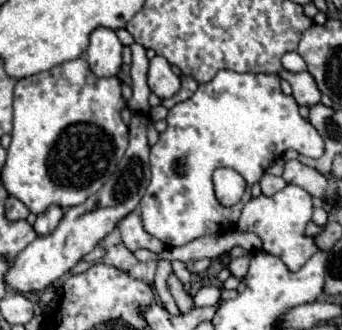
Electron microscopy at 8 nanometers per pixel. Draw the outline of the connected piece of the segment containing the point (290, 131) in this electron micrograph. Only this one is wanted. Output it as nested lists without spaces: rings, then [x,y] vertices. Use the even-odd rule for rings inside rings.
[[[220,70],[220,72],[214,76],[214,80],[206,82],[206,84],[200,84],[198,90],[194,92],[194,96],[192,96],[190,100],[176,104],[176,106],[168,112],[168,118],[166,118],[166,120],[168,120],[166,132],[162,132],[160,138],[158,138],[158,142],[150,148],[152,180],[150,180],[150,184],[148,184],[148,188],[146,188],[146,194],[144,194],[144,198],[142,198],[144,204],[140,202],[140,216],[142,216],[142,208],[144,208],[144,230],[146,230],[148,234],[156,236],[158,240],[162,240],[168,248],[184,246],[184,244],[192,242],[194,238],[200,238],[200,236],[206,236],[206,234],[216,234],[216,232],[230,232],[230,230],[234,230],[236,220],[240,218],[242,206],[250,200],[250,188],[262,178],[262,174],[266,172],[266,168],[268,168],[276,158],[280,158],[288,148],[294,148],[294,150],[300,152],[302,156],[310,156],[310,158],[320,158],[320,156],[324,154],[324,142],[320,140],[320,134],[316,132],[316,128],[312,128],[312,124],[310,124],[308,120],[300,118],[296,100],[294,100],[292,96],[284,96],[284,94],[282,94],[282,90],[280,90],[280,76],[278,76],[278,74],[238,74],[238,72],[232,72],[232,70]],[[222,166],[234,168],[234,170],[240,172],[240,174],[246,178],[246,182],[248,182],[248,188],[246,188],[244,198],[242,198],[236,206],[230,206],[230,208],[224,208],[224,206],[220,206],[220,204],[216,202],[214,188],[212,188],[212,172],[214,172],[216,168],[222,168]]]

